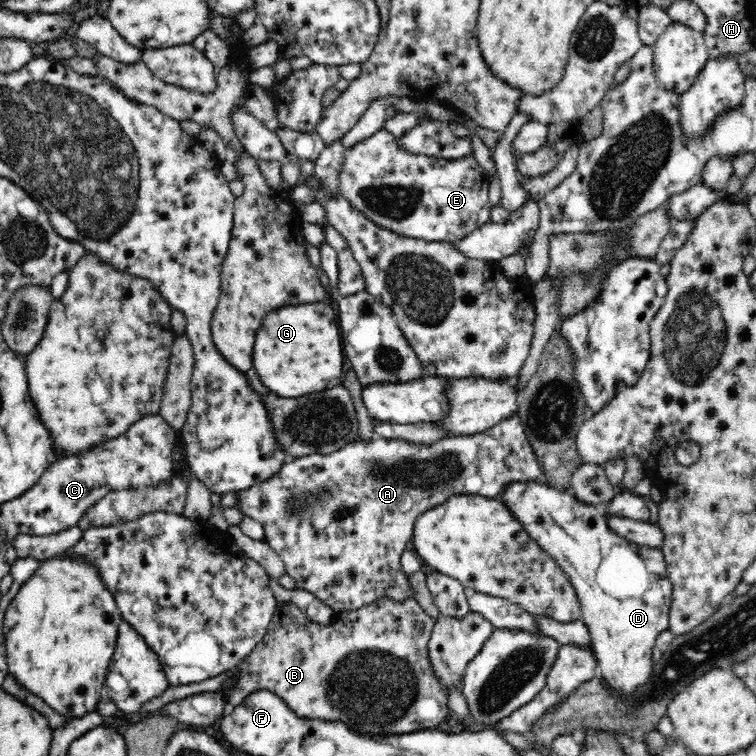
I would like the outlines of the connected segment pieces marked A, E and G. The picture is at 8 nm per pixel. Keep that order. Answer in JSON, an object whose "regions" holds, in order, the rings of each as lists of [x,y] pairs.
{"regions":[[[[514,414],[512,418],[504,420],[502,424],[494,426],[494,428],[488,428],[486,432],[473,435],[457,435],[456,438],[440,440],[438,444],[424,444],[422,446],[421,444],[411,444],[411,442],[404,442],[403,440],[388,440],[384,437],[376,436],[374,442],[366,447],[362,441],[356,440],[356,442],[348,444],[346,448],[340,448],[340,450],[336,450],[336,452],[326,456],[314,454],[312,456],[294,458],[292,462],[282,466],[278,476],[270,478],[268,482],[262,482],[258,486],[252,486],[250,490],[242,490],[242,492],[236,492],[235,494],[240,500],[239,508],[241,512],[262,525],[265,534],[262,538],[263,541],[280,556],[285,564],[286,574],[296,581],[296,587],[315,594],[322,602],[334,609],[337,614],[362,608],[381,596],[392,597],[392,599],[396,600],[411,597],[407,576],[400,567],[400,555],[406,548],[406,542],[414,534],[417,519],[426,514],[428,510],[444,504],[446,500],[456,495],[480,495],[488,498],[499,498],[502,492],[514,482],[530,482],[541,479],[542,474],[538,460],[536,460],[527,436],[524,436],[523,427],[520,426],[517,414]]],[[[382,127],[372,136],[345,150],[346,156],[343,156],[344,170],[337,174],[337,188],[338,191],[344,195],[344,198],[348,199],[348,201],[354,205],[354,208],[362,211],[368,218],[385,229],[397,232],[402,236],[432,242],[456,242],[456,240],[462,240],[462,238],[469,235],[473,230],[491,222],[492,216],[490,214],[492,214],[493,207],[489,200],[489,178],[491,175],[488,174],[486,167],[474,157],[474,154],[456,157],[455,159],[436,158],[434,156],[424,156],[423,154],[416,156],[415,154],[400,150],[395,145],[397,138],[398,136],[393,136],[391,132],[387,132],[387,130],[384,130]]],[[[327,302],[288,306],[270,312],[256,332],[252,366],[272,394],[308,396],[342,384],[345,353],[337,312]]]]}

